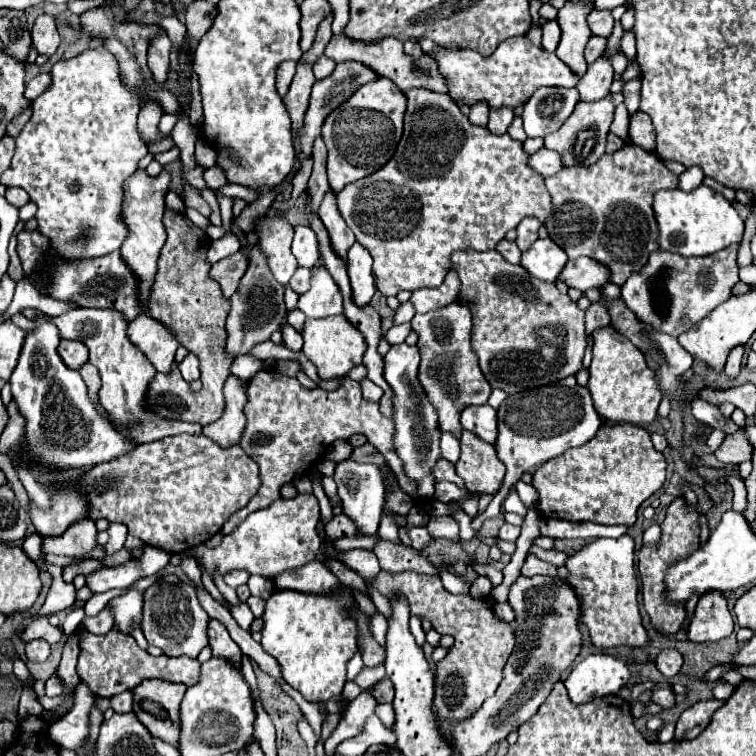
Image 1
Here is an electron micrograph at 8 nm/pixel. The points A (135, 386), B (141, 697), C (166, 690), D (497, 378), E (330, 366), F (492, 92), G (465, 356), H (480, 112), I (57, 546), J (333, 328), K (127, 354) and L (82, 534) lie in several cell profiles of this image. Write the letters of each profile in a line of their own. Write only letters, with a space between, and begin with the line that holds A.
A K
B C
D
E J
F
G
H
I L

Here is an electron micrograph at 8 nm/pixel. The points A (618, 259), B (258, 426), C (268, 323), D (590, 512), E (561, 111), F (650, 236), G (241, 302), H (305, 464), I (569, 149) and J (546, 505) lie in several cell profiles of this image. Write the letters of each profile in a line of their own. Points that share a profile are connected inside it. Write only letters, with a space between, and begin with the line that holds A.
A F
B H
C G
D J
E
I

